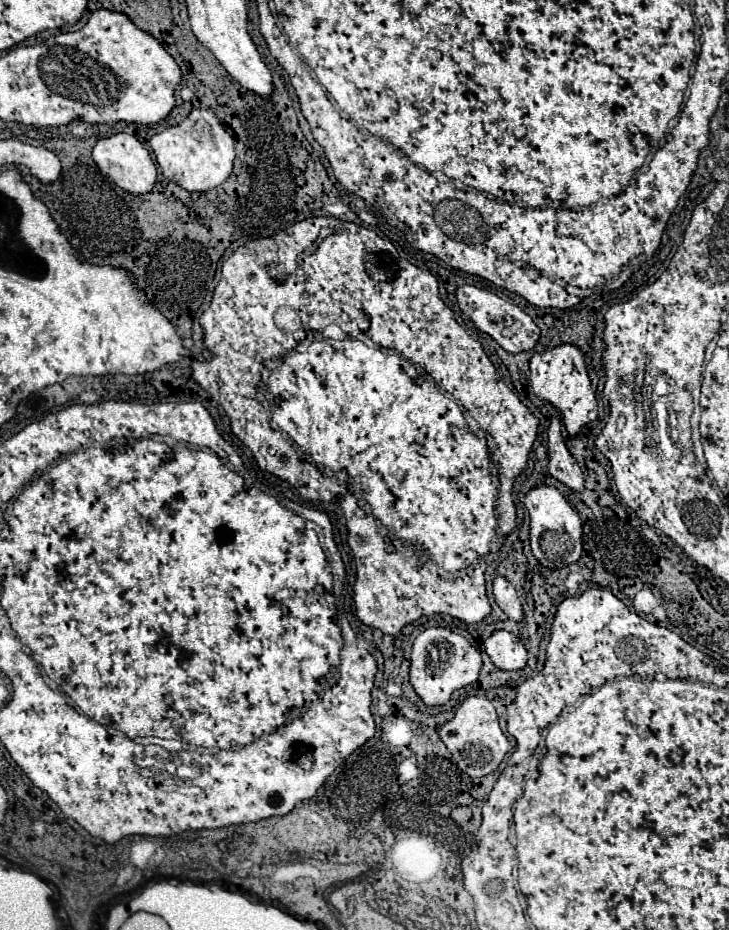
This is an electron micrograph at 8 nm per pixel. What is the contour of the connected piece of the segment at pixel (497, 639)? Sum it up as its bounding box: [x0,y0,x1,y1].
[484,631,526,671]

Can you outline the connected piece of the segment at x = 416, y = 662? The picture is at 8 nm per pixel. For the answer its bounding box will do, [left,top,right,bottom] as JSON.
[410,627,482,707]

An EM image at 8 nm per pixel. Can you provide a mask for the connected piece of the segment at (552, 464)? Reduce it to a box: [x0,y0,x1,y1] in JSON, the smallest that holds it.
[548,417,584,493]

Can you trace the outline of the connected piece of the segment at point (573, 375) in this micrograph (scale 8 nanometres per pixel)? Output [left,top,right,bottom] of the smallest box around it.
[530,343,598,435]

